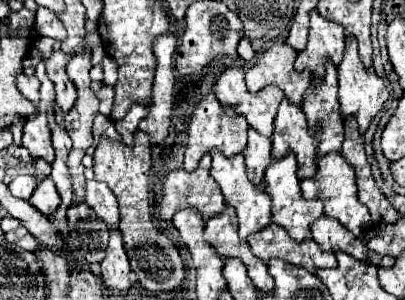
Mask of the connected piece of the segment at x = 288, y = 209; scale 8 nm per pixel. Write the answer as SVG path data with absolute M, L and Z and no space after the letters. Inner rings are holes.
M286 153L286 157L274 157L264 173L264 189L272 197L272 221L282 225L292 239L304 241L306 237L310 237L310 223L322 215L322 201L302 199L296 171L298 171L298 161L292 153Z

